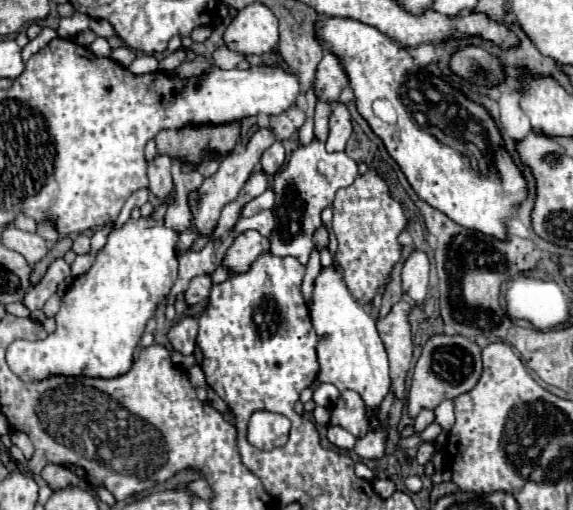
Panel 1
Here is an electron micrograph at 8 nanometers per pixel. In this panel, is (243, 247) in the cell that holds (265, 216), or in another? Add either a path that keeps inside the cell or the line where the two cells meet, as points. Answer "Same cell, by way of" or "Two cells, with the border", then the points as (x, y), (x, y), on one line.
Two cells, with the border (235, 237), (238, 237), (240, 234), (243, 234), (248, 230), (257, 230), (258, 232), (260, 232), (262, 236), (265, 236), (267, 239), (269, 239)

